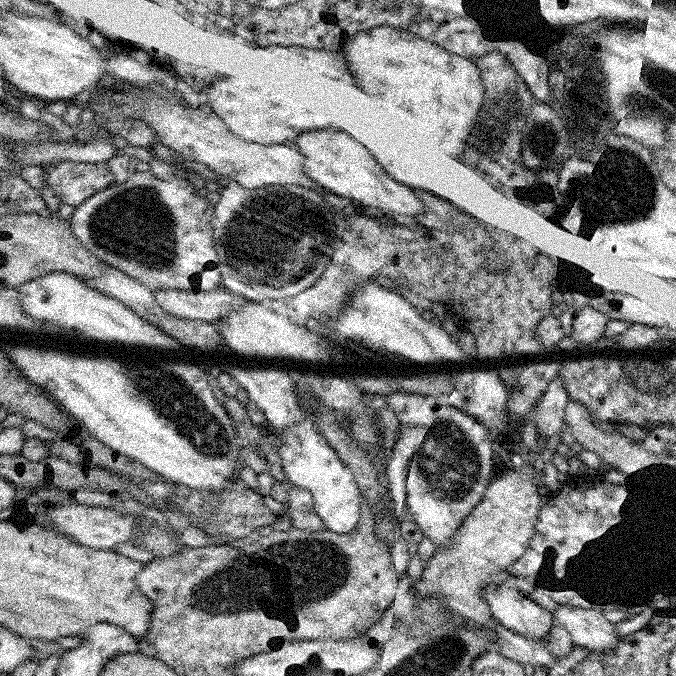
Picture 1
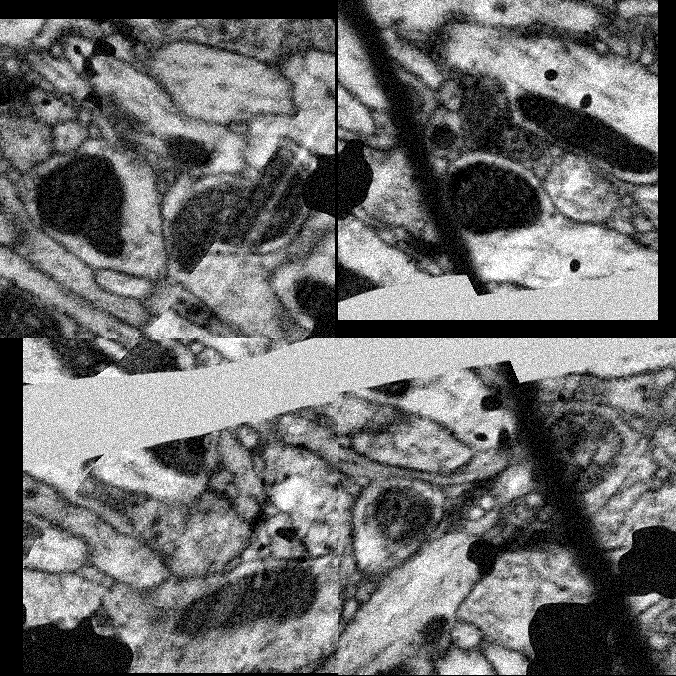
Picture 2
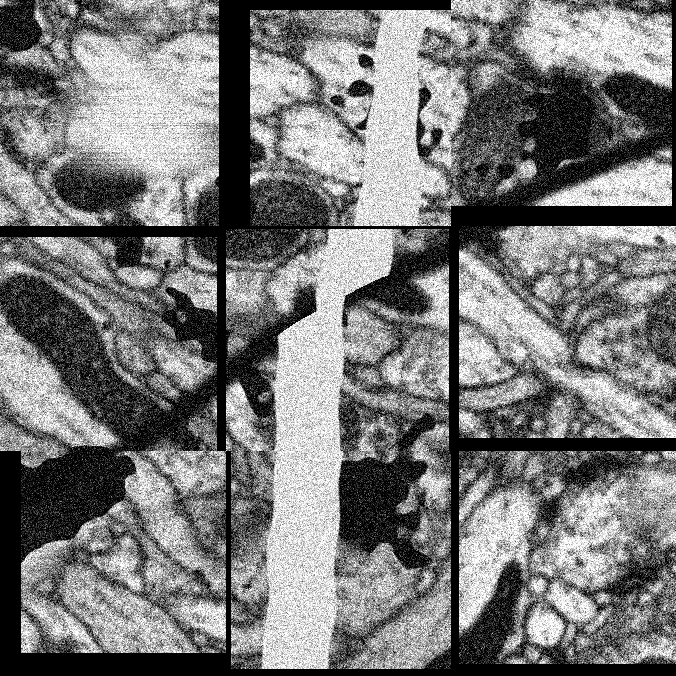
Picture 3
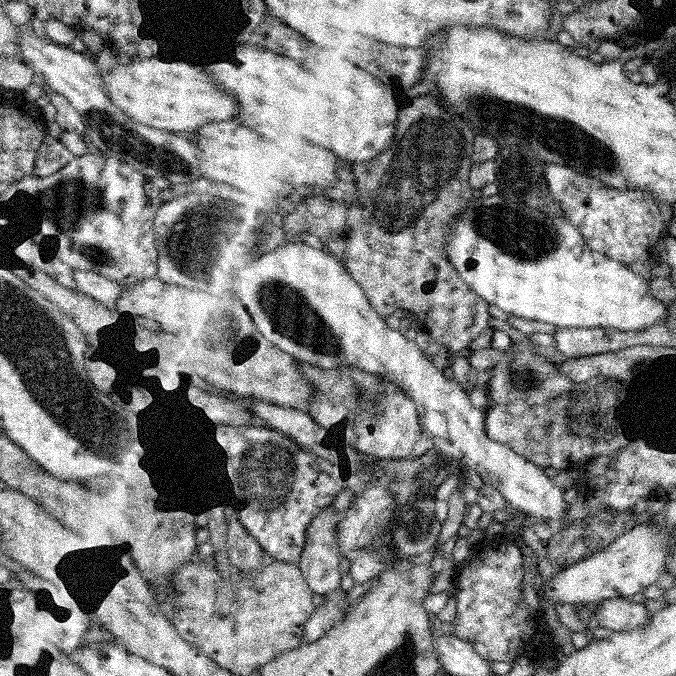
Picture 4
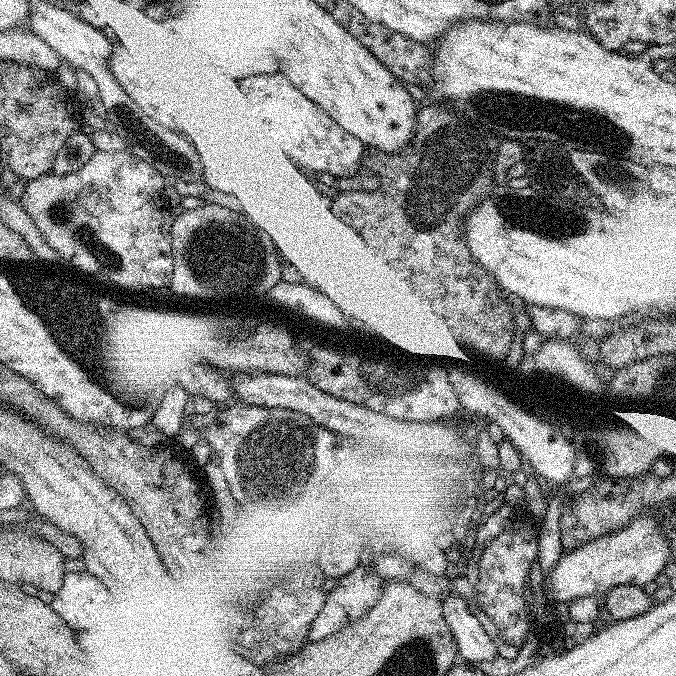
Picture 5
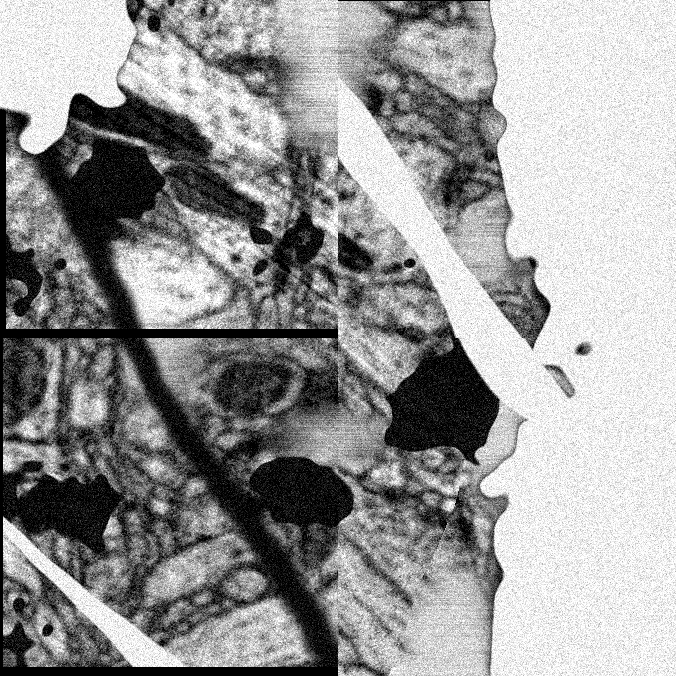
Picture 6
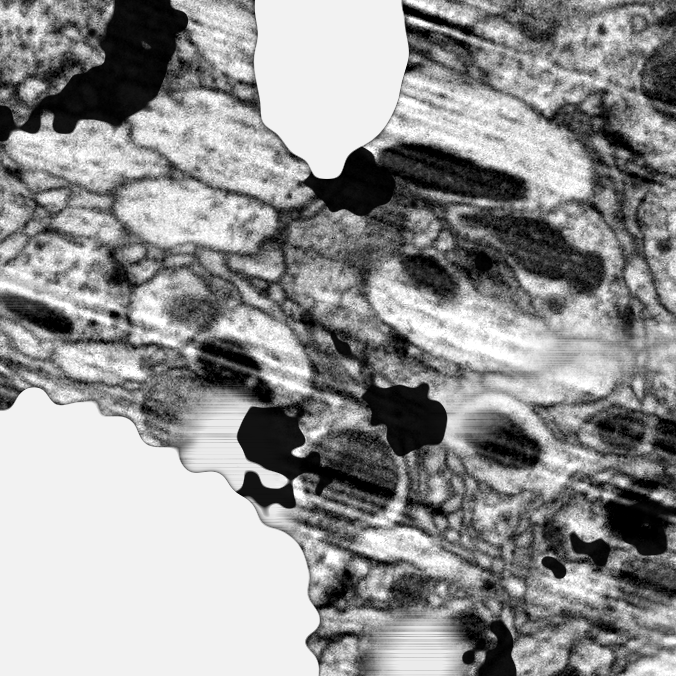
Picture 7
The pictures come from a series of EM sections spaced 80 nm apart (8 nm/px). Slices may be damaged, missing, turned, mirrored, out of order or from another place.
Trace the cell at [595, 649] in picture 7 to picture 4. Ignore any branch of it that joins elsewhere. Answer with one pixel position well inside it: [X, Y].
[614, 615]

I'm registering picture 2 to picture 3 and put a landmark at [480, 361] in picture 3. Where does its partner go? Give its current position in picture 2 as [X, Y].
[438, 448]

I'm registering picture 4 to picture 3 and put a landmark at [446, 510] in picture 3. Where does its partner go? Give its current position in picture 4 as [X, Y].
[355, 566]

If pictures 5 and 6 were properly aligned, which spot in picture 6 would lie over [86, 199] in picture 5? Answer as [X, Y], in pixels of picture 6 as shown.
[338, 206]

